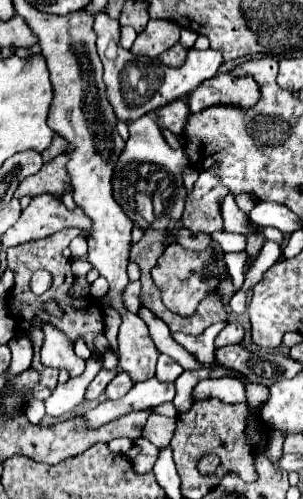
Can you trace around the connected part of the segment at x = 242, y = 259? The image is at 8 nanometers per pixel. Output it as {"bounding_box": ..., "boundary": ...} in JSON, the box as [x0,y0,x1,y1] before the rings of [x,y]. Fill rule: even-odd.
{"bounding_box":[224,250,247,292],"boundary":[[[245,250],[241,252],[226,253],[224,256],[224,261],[233,280],[235,292],[238,292],[244,283],[245,275],[243,271],[246,260],[247,253]]]}

